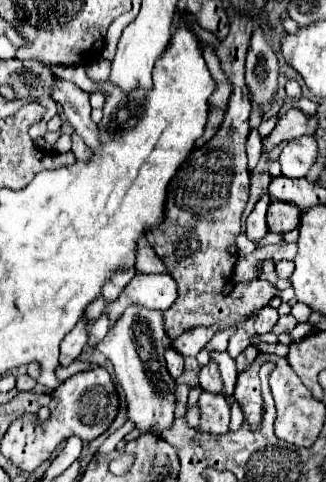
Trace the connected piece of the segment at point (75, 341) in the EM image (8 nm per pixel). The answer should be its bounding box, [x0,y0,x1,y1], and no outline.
[60,319,88,365]

